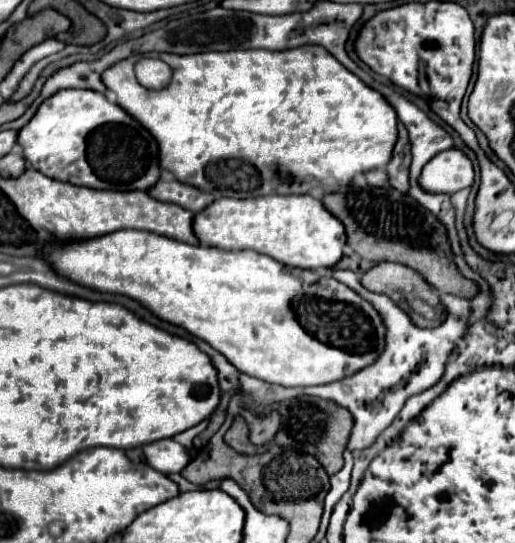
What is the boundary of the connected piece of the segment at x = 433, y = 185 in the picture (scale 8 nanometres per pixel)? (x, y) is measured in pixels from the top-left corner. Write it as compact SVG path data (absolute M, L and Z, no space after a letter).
M459 149L437 153L421 171L419 185L427 193L453 195L473 185L473 165Z

